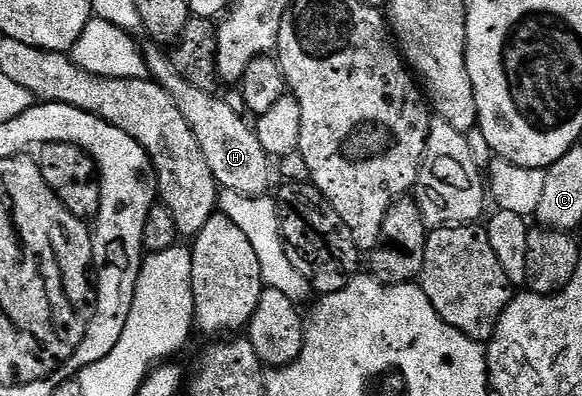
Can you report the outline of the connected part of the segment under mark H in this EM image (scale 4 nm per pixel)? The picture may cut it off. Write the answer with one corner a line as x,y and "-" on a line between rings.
147,42
147,45
142,45
141,51
143,60
147,63
147,76
167,92
173,102
177,102
177,110
183,115
185,122
189,122
201,146
201,154
205,154
205,162
209,162
209,170
213,170
215,183
220,189
236,191
241,196
262,197
271,184
273,164
267,151
261,146
254,127
250,123
246,124
219,94
189,86
189,82
185,82
185,78
177,74
170,55
160,45

